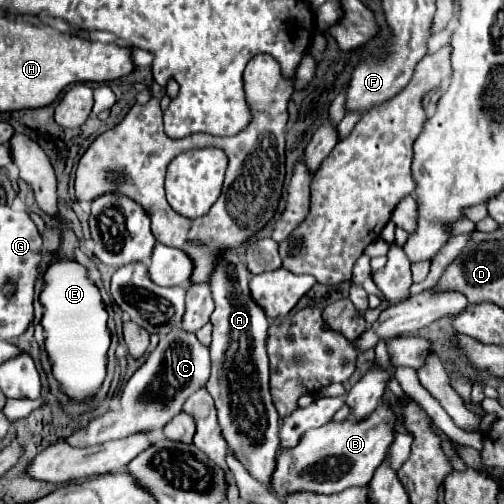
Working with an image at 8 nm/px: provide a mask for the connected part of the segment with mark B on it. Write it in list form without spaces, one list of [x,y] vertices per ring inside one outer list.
[[[379,405],[379,409],[361,423],[331,421],[323,427],[307,431],[295,449],[279,449],[279,455],[275,457],[275,471],[271,475],[271,491],[279,497],[285,497],[295,491],[331,495],[351,487],[365,487],[375,469],[381,465],[389,443],[393,441],[393,425],[393,411],[385,405]]]

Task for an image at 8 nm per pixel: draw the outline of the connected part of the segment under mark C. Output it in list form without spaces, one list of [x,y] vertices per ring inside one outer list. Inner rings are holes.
[[[175,329],[159,341],[155,351],[127,381],[121,393],[119,413],[109,415],[109,411],[105,411],[97,417],[91,417],[85,427],[75,429],[65,441],[71,443],[73,447],[91,447],[113,439],[123,439],[139,431],[149,433],[149,431],[163,429],[171,421],[171,417],[181,411],[187,397],[197,389],[205,387],[209,379],[209,369],[211,369],[211,361],[209,361],[207,347],[203,347],[193,333]],[[149,397],[167,397],[167,399],[149,399]]]

